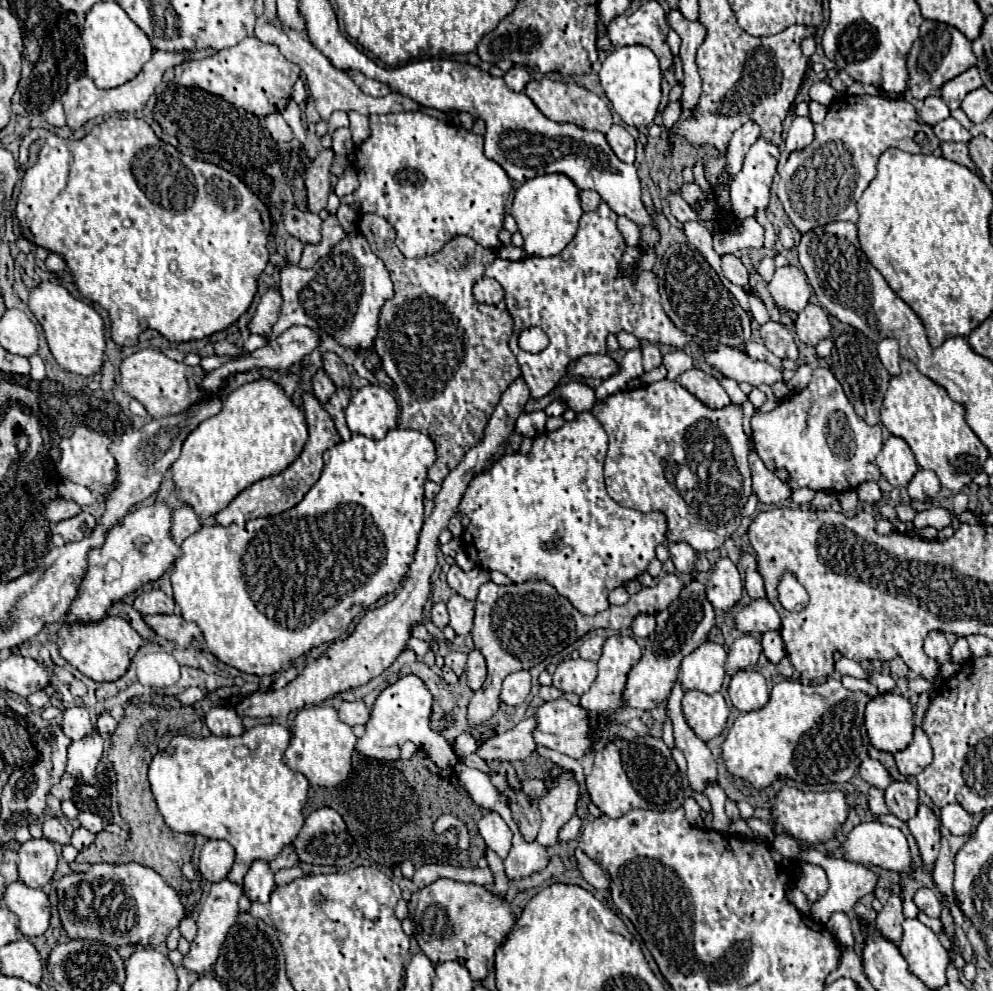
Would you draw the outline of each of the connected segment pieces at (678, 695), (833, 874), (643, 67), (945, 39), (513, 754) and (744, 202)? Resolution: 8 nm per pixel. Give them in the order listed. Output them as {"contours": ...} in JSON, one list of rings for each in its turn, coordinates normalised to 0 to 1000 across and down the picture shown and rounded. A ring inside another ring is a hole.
{"contours":[[[[681,687],[673,701],[671,715],[677,726],[681,754],[689,760],[689,764],[693,768],[693,788],[695,788],[697,796],[709,798],[709,788],[721,788],[721,770],[719,770],[717,760],[711,754],[711,750],[705,748],[701,744],[701,740],[693,734],[693,730],[687,721],[687,713],[685,713],[687,701],[689,701],[687,691]]],[[[818,853],[814,857],[808,857],[806,865],[808,865],[808,869],[814,869],[815,872],[828,875],[833,882],[834,888],[836,888],[834,901],[826,909],[822,909],[818,913],[818,927],[820,929],[832,931],[834,925],[836,925],[836,921],[840,921],[840,919],[854,921],[860,915],[860,911],[866,905],[870,905],[872,901],[878,901],[880,895],[882,895],[882,891],[884,891],[884,881],[880,881],[876,875],[872,875],[868,871],[852,869],[852,867],[836,867],[836,865],[832,865],[828,853]]],[[[651,45],[618,47],[616,53],[612,53],[612,58],[606,64],[604,84],[606,84],[606,90],[610,92],[610,98],[614,100],[616,108],[618,108],[618,112],[626,118],[626,122],[630,126],[649,130],[659,122],[665,100],[667,100],[667,90],[665,90],[667,72],[665,72],[663,60],[657,53],[657,49],[653,49]]],[[[933,19],[926,27],[926,37],[922,39],[922,43],[918,45],[918,51],[914,55],[916,82],[914,82],[914,94],[910,94],[910,98],[931,100],[937,96],[939,90],[947,90],[947,86],[951,82],[957,82],[959,78],[971,74],[979,66],[983,66],[983,58],[979,53],[977,41],[963,27]]],[[[536,724],[526,726],[522,732],[508,738],[506,742],[493,744],[485,752],[481,752],[479,762],[483,762],[489,768],[530,766],[540,756],[540,748],[536,748],[536,732],[540,732],[540,728],[536,728]]],[[[763,140],[749,158],[747,173],[735,187],[735,203],[741,221],[757,219],[763,211],[773,209],[777,181],[781,177],[785,152],[773,142]]]]}

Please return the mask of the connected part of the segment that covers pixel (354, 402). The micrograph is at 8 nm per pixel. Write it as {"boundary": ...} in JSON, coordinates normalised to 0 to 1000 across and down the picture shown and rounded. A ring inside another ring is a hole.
{"boundary":[[[381,388],[361,393],[348,411],[348,427],[352,435],[373,443],[385,443],[393,433],[399,431],[399,423],[399,403]]]}

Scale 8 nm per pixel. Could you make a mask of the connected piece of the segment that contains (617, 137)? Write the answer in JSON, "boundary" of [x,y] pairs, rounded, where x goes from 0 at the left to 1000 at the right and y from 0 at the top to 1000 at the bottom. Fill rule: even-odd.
{"boundary":[[[616,126],[614,132],[610,134],[610,140],[612,140],[616,152],[622,156],[622,160],[626,160],[628,164],[638,164],[640,142],[626,126]]]}

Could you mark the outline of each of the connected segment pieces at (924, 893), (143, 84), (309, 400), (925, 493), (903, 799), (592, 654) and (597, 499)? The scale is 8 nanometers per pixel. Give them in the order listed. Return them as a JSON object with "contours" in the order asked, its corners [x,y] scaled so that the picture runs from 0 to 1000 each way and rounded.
{"contours":[[[[926,895],[920,903],[920,911],[926,919],[931,919],[935,925],[947,925],[947,905],[933,895]]],[[[203,49],[201,53],[165,53],[165,51],[155,51],[151,62],[145,66],[145,70],[133,82],[129,82],[129,84],[125,84],[121,88],[115,88],[115,90],[99,90],[91,78],[81,78],[73,86],[68,86],[68,90],[60,98],[60,104],[62,104],[64,114],[66,114],[66,124],[68,124],[70,130],[81,130],[87,122],[91,122],[95,118],[101,118],[105,114],[139,114],[139,112],[145,110],[145,106],[151,100],[151,96],[155,94],[155,90],[163,84],[163,76],[165,76],[167,70],[183,66],[185,62],[209,58],[213,53],[216,53],[213,49]]],[[[314,397],[306,399],[306,417],[308,417],[308,427],[310,427],[310,445],[304,453],[304,457],[300,459],[300,463],[284,477],[276,479],[276,481],[268,481],[258,485],[256,489],[252,489],[250,493],[246,493],[228,514],[224,514],[216,524],[218,528],[229,532],[234,528],[243,531],[250,524],[258,524],[258,522],[272,522],[284,516],[294,514],[298,508],[304,506],[304,502],[312,495],[312,491],[320,485],[322,477],[324,477],[324,459],[330,451],[336,451],[338,447],[342,447],[342,439],[338,437],[336,425],[330,421],[330,417],[326,415],[326,411],[322,409],[322,405],[318,405],[318,401]]],[[[924,473],[912,493],[914,493],[914,499],[916,499],[918,506],[941,504],[941,502],[945,502],[945,497],[947,497],[947,485],[945,485],[943,477]]],[[[898,788],[890,798],[894,818],[908,828],[914,828],[922,822],[924,816],[924,796],[916,788]]],[[[594,641],[586,647],[584,651],[584,663],[586,665],[592,665],[592,667],[602,667],[604,665],[604,659],[606,659],[606,651],[608,651],[608,645],[602,643],[602,641]]],[[[588,415],[564,433],[538,441],[532,459],[508,459],[493,475],[479,479],[461,512],[465,520],[473,522],[473,530],[463,542],[471,562],[489,576],[508,578],[516,588],[548,584],[588,621],[608,617],[614,610],[614,596],[645,582],[661,562],[659,554],[673,550],[671,520],[667,516],[647,518],[614,506],[606,479],[610,453],[612,441],[606,429],[596,417]]]]}

